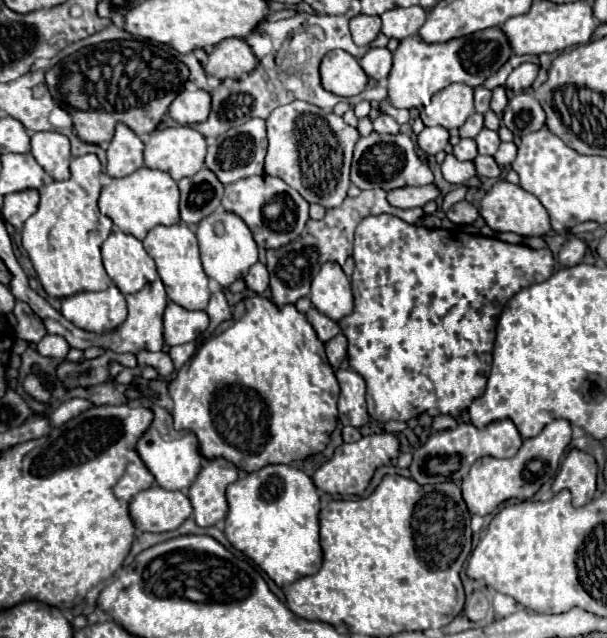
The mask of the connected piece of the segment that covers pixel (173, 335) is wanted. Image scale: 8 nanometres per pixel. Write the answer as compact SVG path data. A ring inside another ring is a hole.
M168 302L164 312L164 340L168 346L194 342L208 328L208 314L204 310L186 310Z

